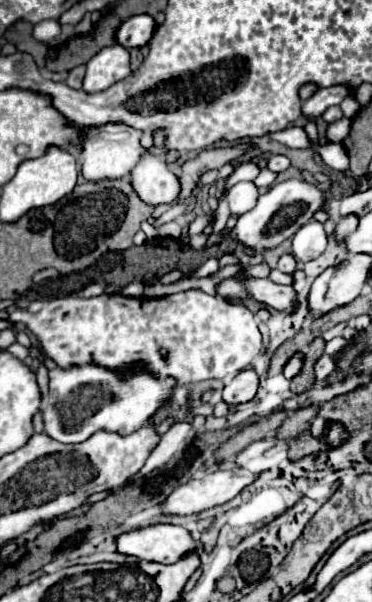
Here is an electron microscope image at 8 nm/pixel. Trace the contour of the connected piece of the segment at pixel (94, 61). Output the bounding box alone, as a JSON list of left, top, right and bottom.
[83,44,131,94]

